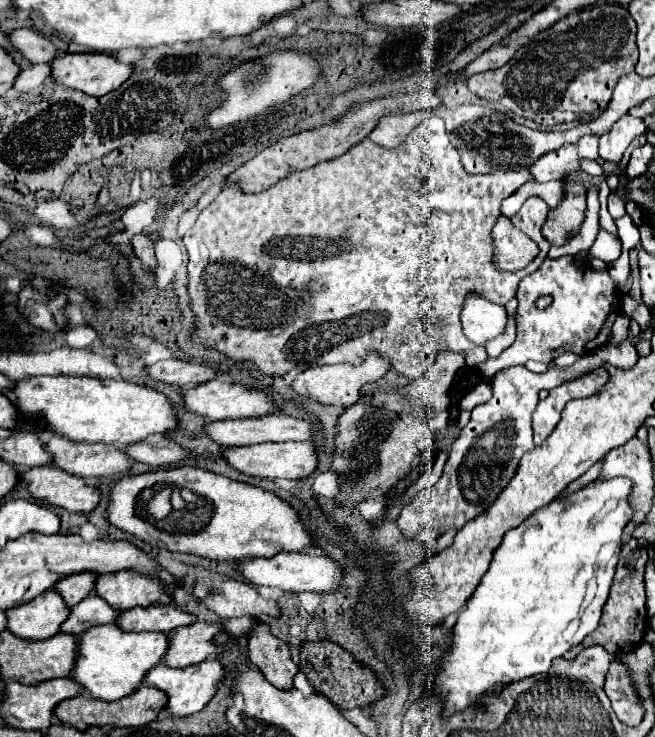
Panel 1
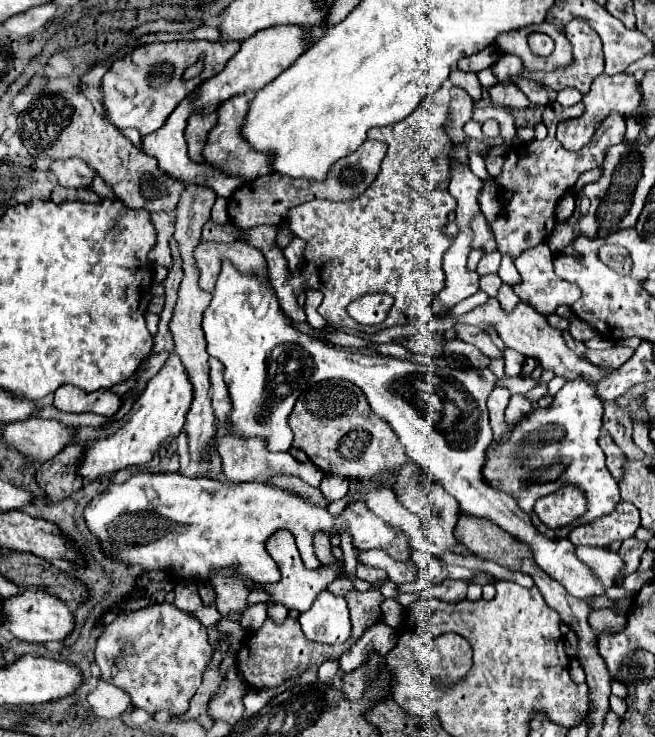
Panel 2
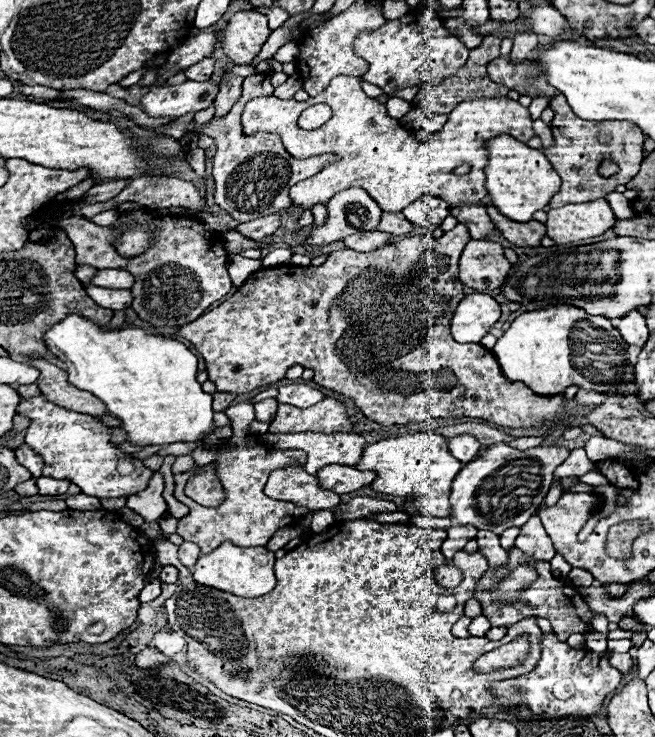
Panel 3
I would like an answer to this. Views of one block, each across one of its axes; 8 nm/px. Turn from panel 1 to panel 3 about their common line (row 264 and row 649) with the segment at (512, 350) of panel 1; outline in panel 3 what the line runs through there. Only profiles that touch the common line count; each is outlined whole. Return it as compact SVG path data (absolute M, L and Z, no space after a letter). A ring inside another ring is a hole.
M542 632L540 640L542 652L536 668L528 674L522 674L512 680L494 682L490 692L498 698L502 708L526 706L536 720L552 720L564 716L596 716L602 708L602 702L608 694L616 692L622 684L622 674L610 666L610 654L590 652L588 648L570 648L566 642L560 642L552 632Z

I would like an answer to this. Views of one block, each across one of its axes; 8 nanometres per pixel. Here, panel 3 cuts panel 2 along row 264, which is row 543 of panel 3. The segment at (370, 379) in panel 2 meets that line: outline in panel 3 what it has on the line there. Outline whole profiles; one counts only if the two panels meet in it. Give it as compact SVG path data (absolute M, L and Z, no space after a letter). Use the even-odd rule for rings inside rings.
M222 542L214 552L200 556L192 576L198 584L210 586L210 588L218 588L242 598L256 598L262 596L266 592L270 592L276 586L276 576L274 576L274 552L270 552L264 546L256 546L256 548L240 548L234 546L232 542Z

